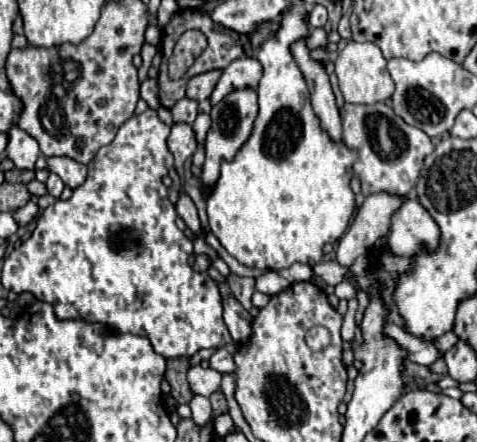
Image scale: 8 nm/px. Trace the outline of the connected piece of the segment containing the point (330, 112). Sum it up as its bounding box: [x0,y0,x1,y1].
[291,38,341,140]

